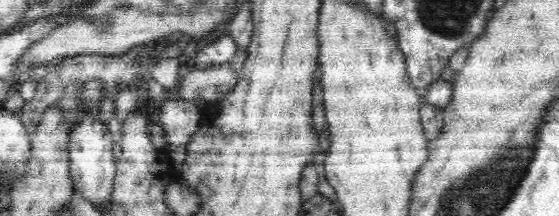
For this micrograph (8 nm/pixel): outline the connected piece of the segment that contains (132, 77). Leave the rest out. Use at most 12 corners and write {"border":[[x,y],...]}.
{"border":[[155,50],[64,57],[43,74],[20,110],[31,130],[49,105],[71,130],[84,115],[87,81],[105,97],[147,77]]}

